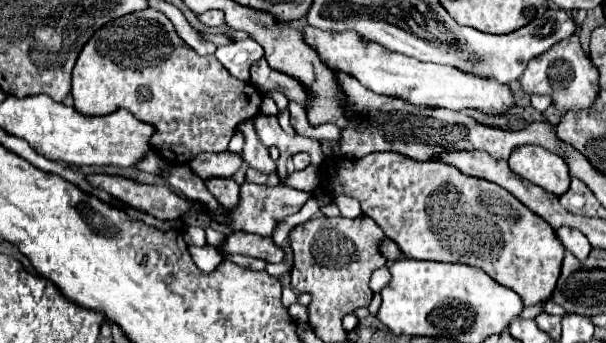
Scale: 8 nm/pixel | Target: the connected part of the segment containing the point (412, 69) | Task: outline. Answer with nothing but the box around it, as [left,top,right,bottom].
[303,26,513,114]

